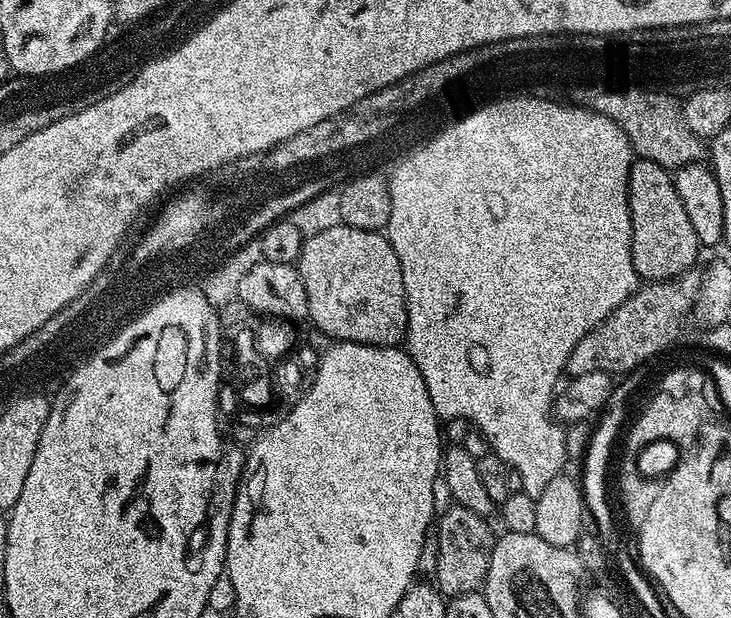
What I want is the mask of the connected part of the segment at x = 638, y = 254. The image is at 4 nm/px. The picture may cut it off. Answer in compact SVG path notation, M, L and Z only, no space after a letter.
M633 159L628 179L628 205L632 219L632 261L641 281L673 280L697 267L702 245L682 206L682 198L678 198L676 181L669 169L658 162Z

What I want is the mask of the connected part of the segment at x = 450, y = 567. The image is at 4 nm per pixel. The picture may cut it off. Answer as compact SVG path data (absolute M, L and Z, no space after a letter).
M453 503L451 507L439 513L438 523L434 528L439 547L434 584L440 595L445 598L464 596L468 592L479 592L483 589L494 543L492 528L485 517L472 510L466 510L457 503Z

